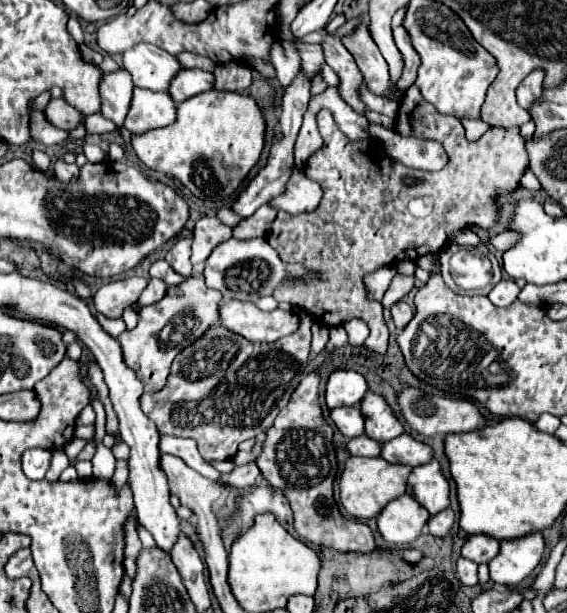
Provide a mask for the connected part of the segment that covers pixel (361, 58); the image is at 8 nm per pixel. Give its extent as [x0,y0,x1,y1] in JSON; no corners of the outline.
[341,24,403,102]

